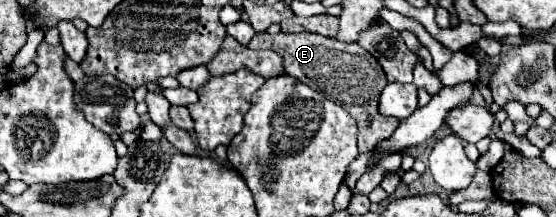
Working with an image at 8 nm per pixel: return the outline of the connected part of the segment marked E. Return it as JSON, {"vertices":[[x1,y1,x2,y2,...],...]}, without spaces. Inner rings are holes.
{"vertices":[[261,32,255,34,247,46,253,50,277,52,283,58,283,68,287,74,299,78,313,90,319,90,319,94,323,94,325,98,339,102,339,106,343,106,343,110,347,110,357,120,359,152,371,152,379,142,387,140,399,126,397,118,383,118,377,110,379,94,387,86,387,78,379,62,375,62,375,58,359,44,335,42,333,38,313,32,299,32,299,34,279,32,275,36]]}

